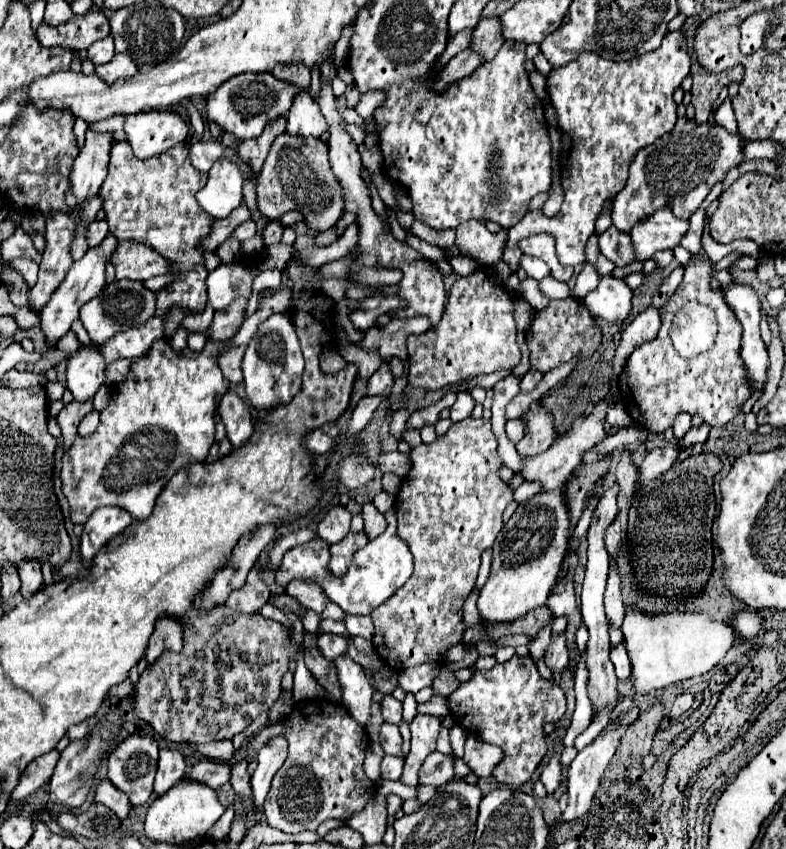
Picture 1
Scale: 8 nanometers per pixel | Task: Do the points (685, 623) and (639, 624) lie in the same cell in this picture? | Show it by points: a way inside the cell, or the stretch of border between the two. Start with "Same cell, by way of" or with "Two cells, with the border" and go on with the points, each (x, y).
Same cell, by way of (662, 622)

